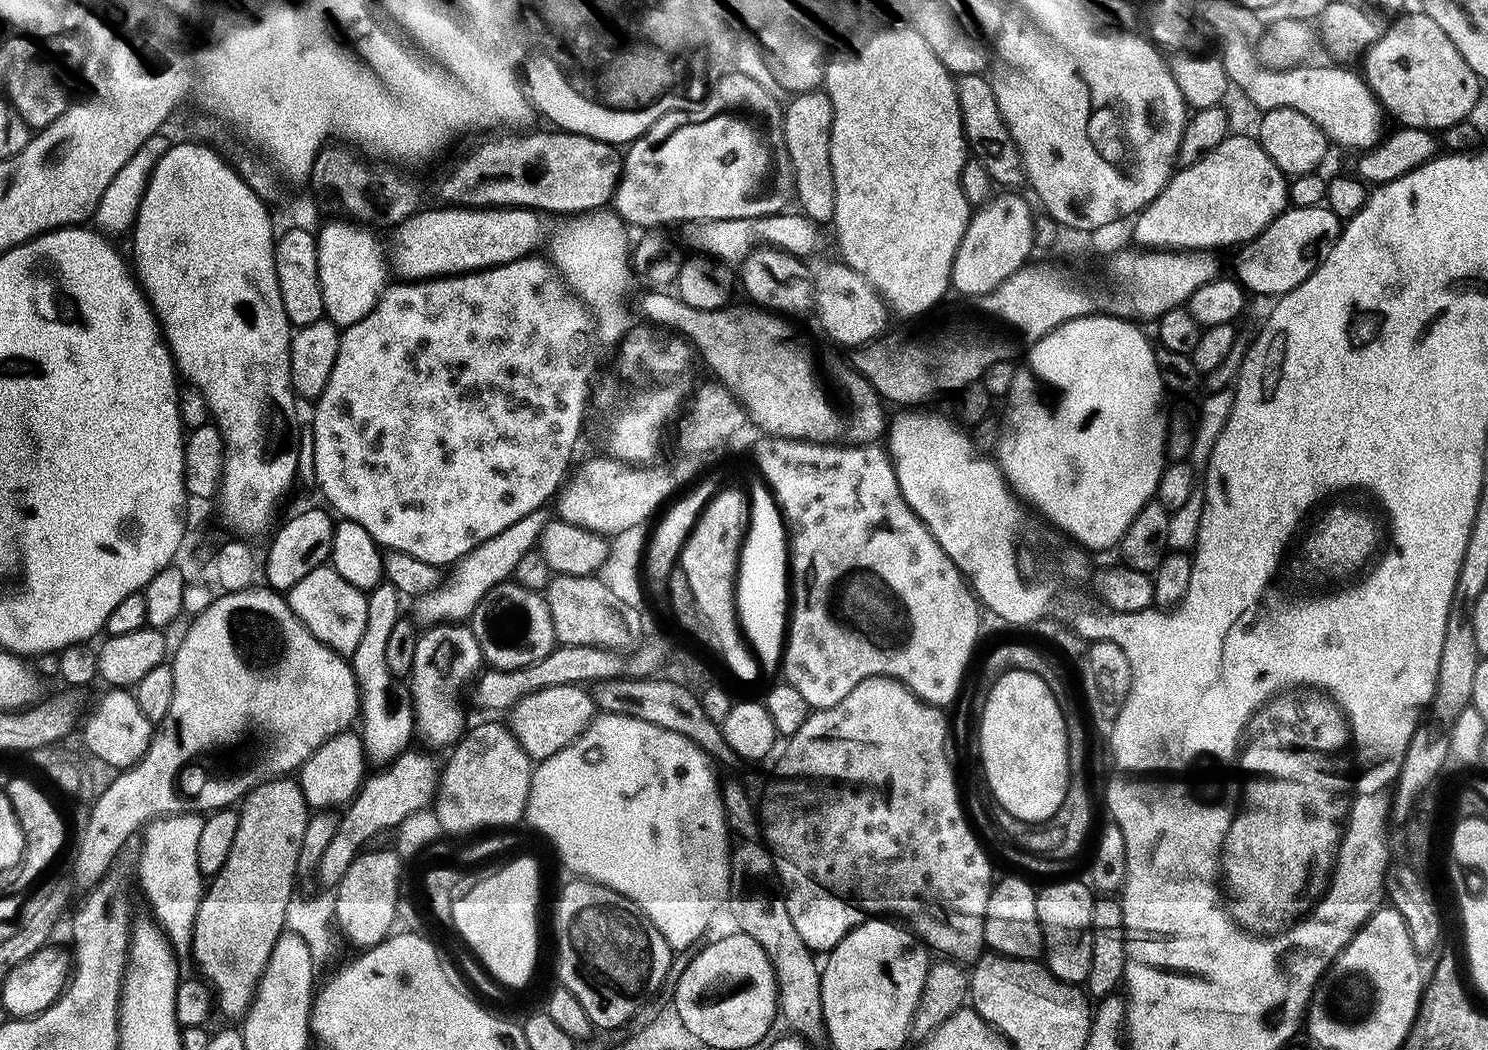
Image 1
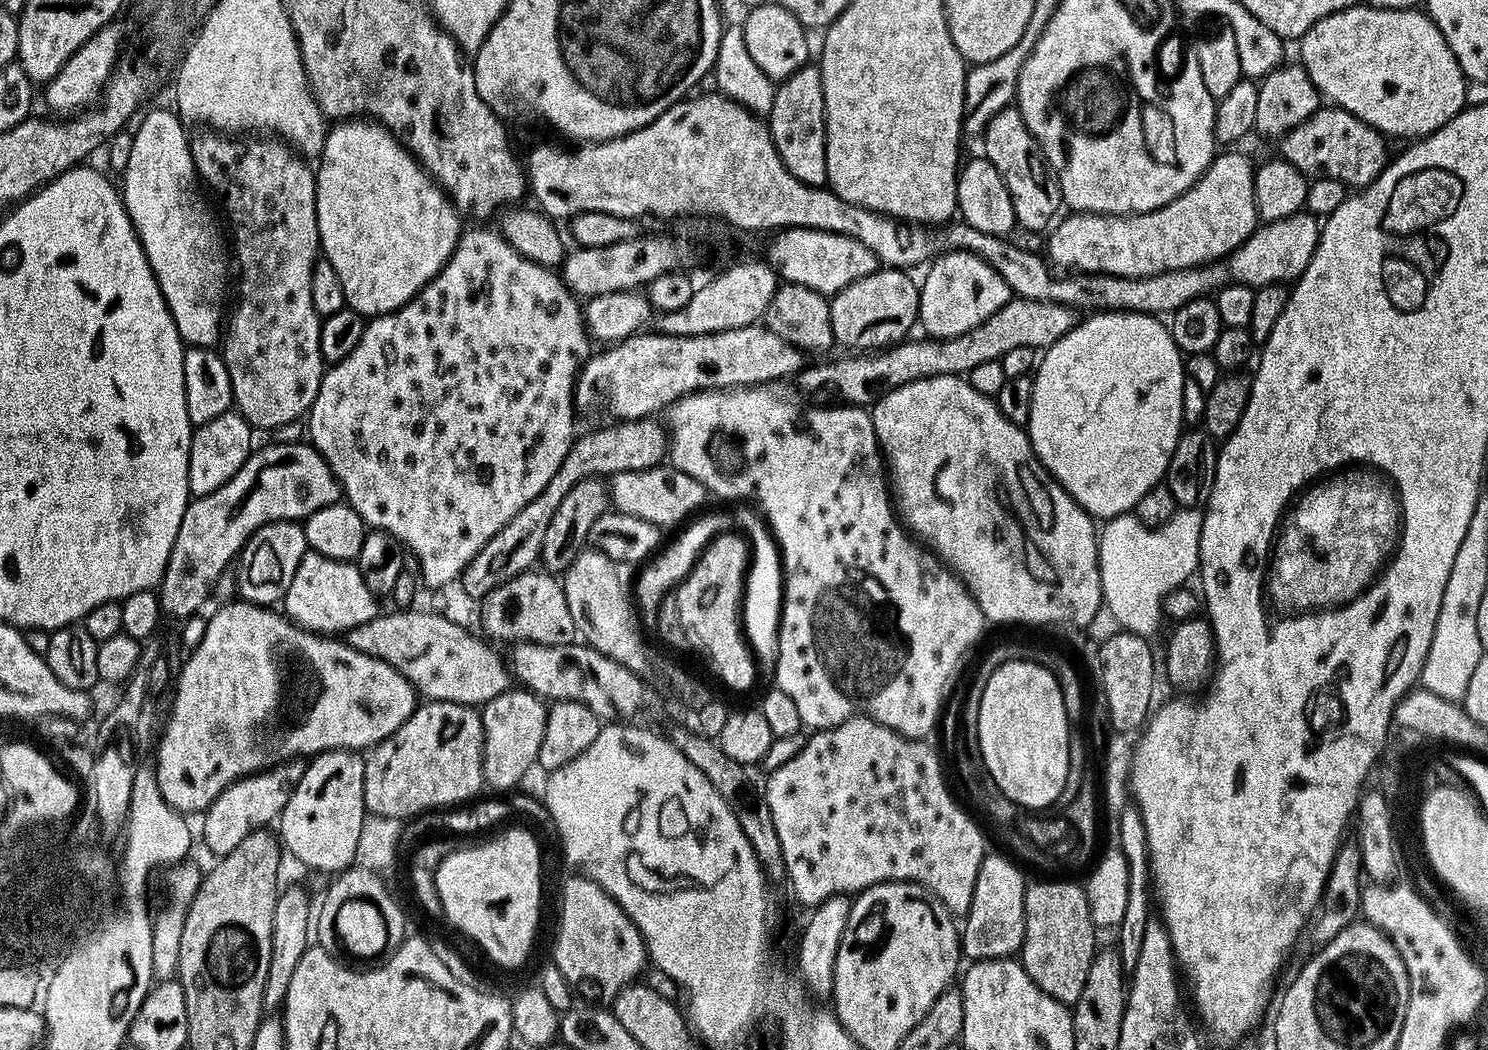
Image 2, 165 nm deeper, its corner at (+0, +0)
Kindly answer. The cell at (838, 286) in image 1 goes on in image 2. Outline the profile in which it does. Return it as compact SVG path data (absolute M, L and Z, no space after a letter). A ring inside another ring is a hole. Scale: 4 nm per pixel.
M881 267L866 278L850 282L841 292L835 293L830 300L830 322L832 339L837 345L845 344L848 350L883 350L900 343L909 335L908 332L918 324L920 315L920 284L912 281L907 271L898 268Z

